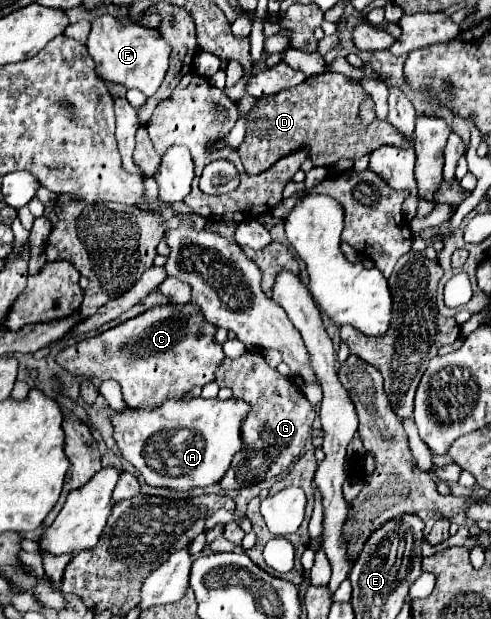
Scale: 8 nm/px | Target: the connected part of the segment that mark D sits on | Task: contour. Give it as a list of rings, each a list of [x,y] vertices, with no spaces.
[[[325,72],[307,78],[295,88],[259,98],[247,114],[245,138],[237,148],[245,170],[249,174],[261,174],[263,170],[269,170],[279,158],[303,148],[309,148],[313,166],[333,166],[341,158],[357,160],[385,144],[411,148],[413,142],[405,142],[405,138],[401,138],[397,130],[389,126],[389,122],[375,118],[369,130],[353,126],[353,122],[357,122],[357,110],[363,96],[365,90],[361,84],[353,86],[343,74]]]

